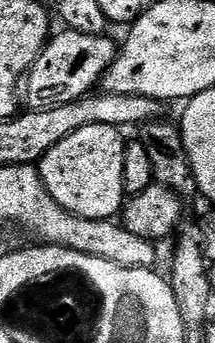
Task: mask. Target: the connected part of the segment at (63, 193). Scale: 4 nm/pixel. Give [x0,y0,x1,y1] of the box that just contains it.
[39,126,126,220]

